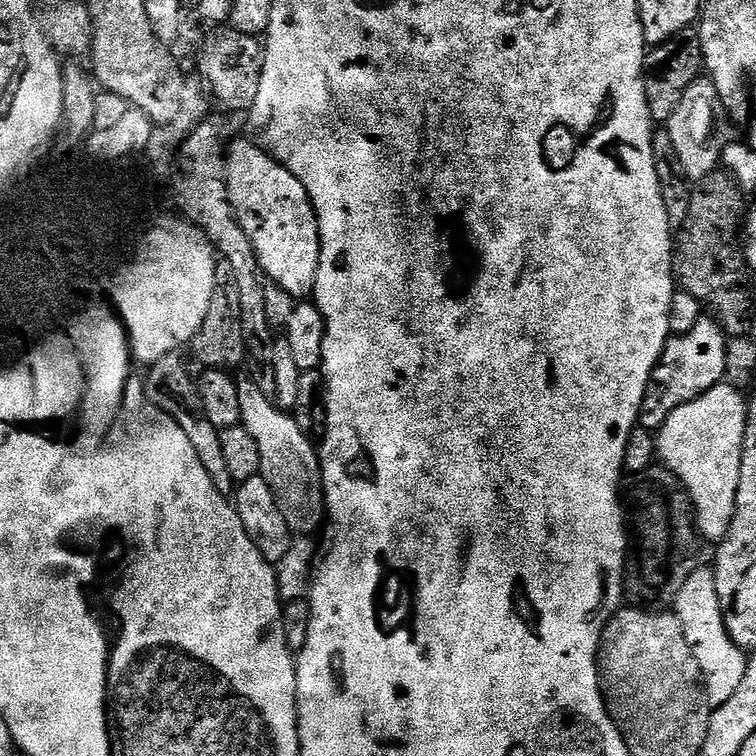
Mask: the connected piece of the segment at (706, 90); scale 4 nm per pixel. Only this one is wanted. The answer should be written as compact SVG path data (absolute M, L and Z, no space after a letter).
M707 78L694 81L690 90L682 94L678 110L674 110L674 114L670 114L666 122L666 130L670 134L670 142L674 142L674 154L678 158L685 181L701 180L721 167L726 143L724 131L727 130L728 124L730 125L730 117L714 82Z

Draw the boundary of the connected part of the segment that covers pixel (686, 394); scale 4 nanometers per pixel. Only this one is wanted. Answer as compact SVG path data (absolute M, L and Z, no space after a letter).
M701 318L689 333L669 335L668 345L660 355L660 361L646 386L644 401L640 407L639 427L655 433L680 406L686 406L694 398L706 394L714 385L725 379L727 370L727 346L729 337L719 323L712 318Z

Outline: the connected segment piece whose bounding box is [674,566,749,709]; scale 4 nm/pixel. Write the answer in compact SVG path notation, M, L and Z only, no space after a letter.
M697 567L696 572L686 578L686 586L682 586L678 594L674 611L682 622L682 630L694 654L694 662L698 662L698 670L704 681L704 695L713 709L720 708L730 702L734 690L738 690L738 685L748 669L749 657L745 649L739 648L726 630L724 611L718 598L716 573L711 567Z

